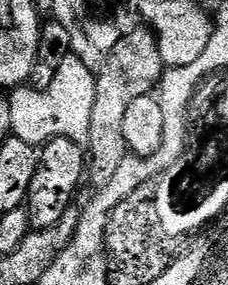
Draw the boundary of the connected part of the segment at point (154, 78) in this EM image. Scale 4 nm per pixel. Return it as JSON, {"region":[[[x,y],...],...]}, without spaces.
{"region":[[[140,26],[134,31],[126,30],[120,36],[115,49],[104,62],[103,71],[96,74],[95,109],[91,109],[87,155],[91,160],[91,179],[93,175],[97,185],[109,183],[125,160],[127,148],[123,137],[123,117],[127,109],[138,97],[154,94],[167,70],[165,62],[159,57],[156,35],[148,26]]]}

